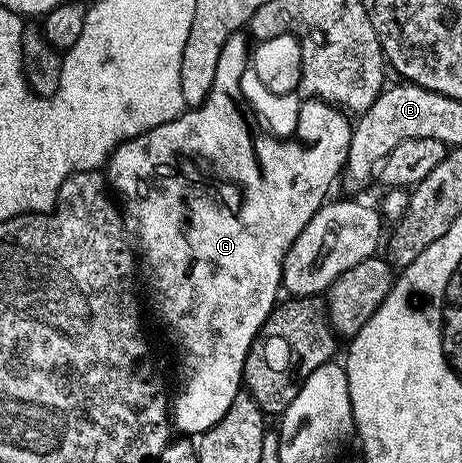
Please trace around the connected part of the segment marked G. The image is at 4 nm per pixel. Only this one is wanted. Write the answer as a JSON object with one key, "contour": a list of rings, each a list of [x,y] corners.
{"contour":[[[243,33],[231,34],[222,44],[222,53],[218,56],[218,68],[214,72],[214,84],[206,96],[206,100],[195,108],[185,109],[174,120],[162,124],[158,128],[150,128],[145,134],[139,134],[136,138],[128,138],[121,142],[113,150],[106,163],[106,178],[111,189],[120,193],[119,201],[122,203],[122,214],[126,219],[126,229],[134,239],[134,250],[138,255],[138,274],[141,279],[148,281],[148,286],[156,290],[152,302],[160,313],[160,318],[172,329],[176,342],[180,345],[180,362],[184,365],[184,387],[175,391],[170,402],[170,422],[173,427],[180,429],[179,433],[184,436],[199,436],[206,433],[222,416],[226,416],[226,408],[234,404],[234,400],[242,392],[244,381],[244,365],[246,356],[262,328],[262,324],[272,315],[278,305],[278,299],[282,294],[282,283],[284,280],[284,257],[292,246],[293,240],[310,224],[314,212],[318,212],[329,197],[328,189],[337,185],[341,177],[344,161],[348,159],[350,148],[350,136],[352,135],[353,123],[345,111],[335,107],[330,102],[323,100],[304,100],[301,104],[301,112],[298,116],[297,128],[294,136],[256,138],[256,130],[252,127],[249,107],[246,105],[242,88],[239,81],[245,67],[250,62],[250,42]]]}

